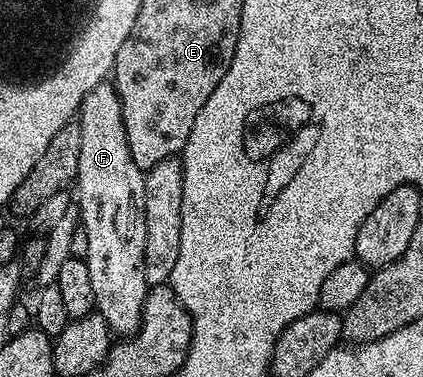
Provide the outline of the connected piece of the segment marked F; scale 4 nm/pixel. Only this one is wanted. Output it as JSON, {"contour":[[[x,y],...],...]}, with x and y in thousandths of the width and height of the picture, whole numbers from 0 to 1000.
{"contour":[[[270,218],[234,220],[201,255],[182,297],[182,324],[191,342],[191,419],[182,427],[173,507],[182,520],[191,607],[206,623],[201,684],[220,753],[225,825],[248,841],[274,891],[307,894],[329,870],[352,769],[343,735],[343,456],[314,427],[314,406],[305,395],[296,353],[291,281],[281,249],[272,244]]]}

